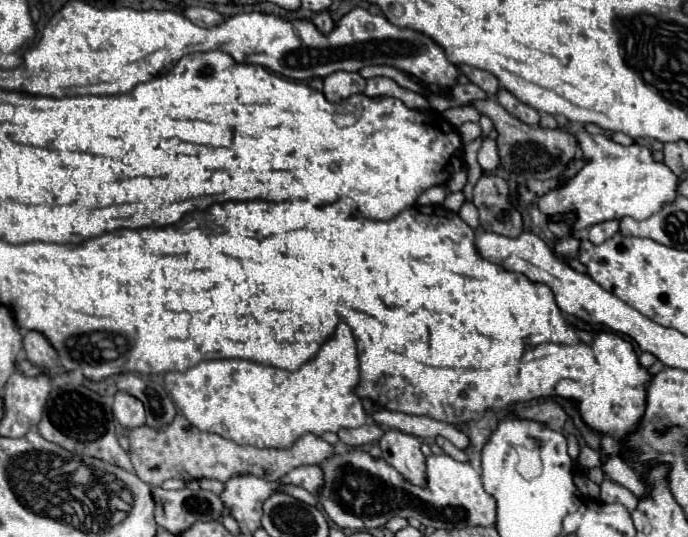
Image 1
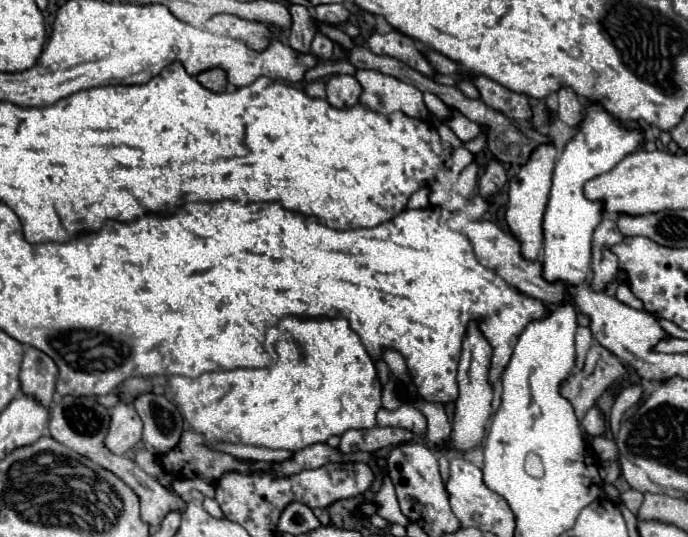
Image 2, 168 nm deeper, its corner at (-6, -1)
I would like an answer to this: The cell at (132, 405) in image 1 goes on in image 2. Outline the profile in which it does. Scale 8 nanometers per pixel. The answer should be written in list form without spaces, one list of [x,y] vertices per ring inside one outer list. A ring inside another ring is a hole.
[[[116,403],[110,413],[110,427],[104,445],[114,455],[124,455],[134,449],[142,439],[142,421],[132,405]]]

